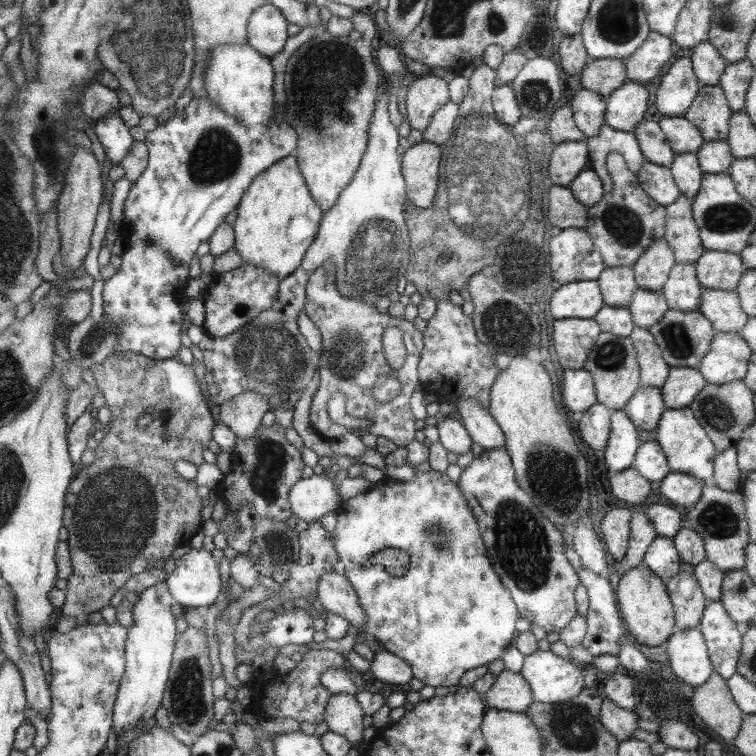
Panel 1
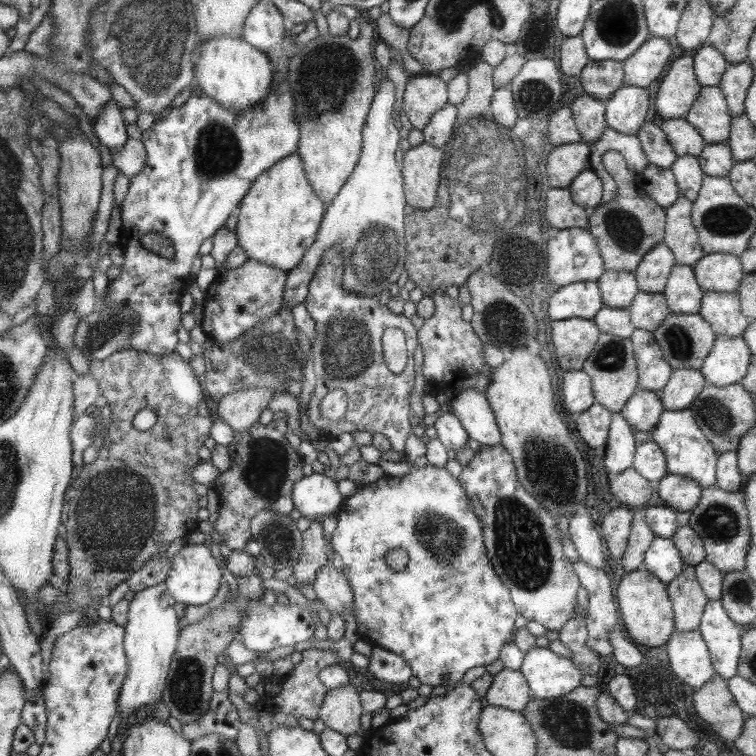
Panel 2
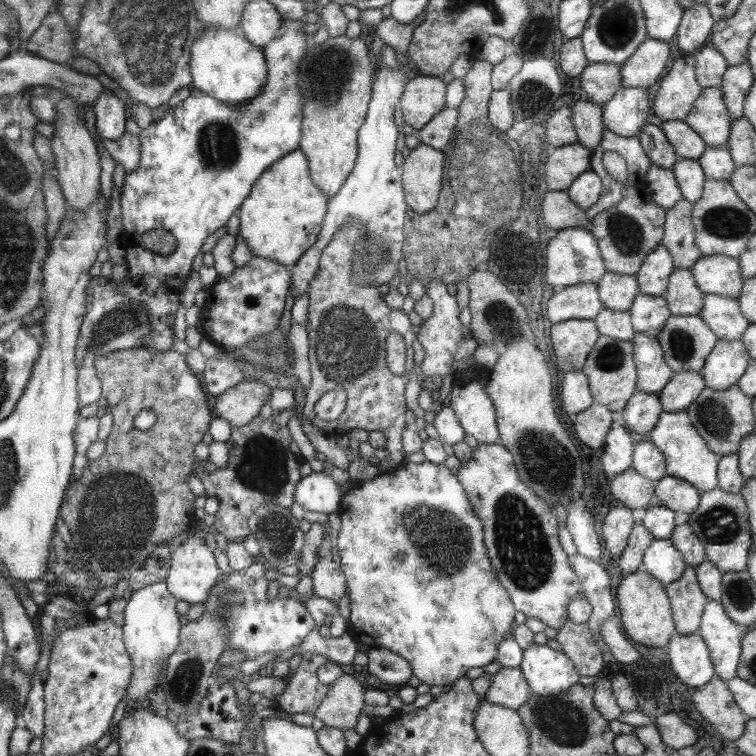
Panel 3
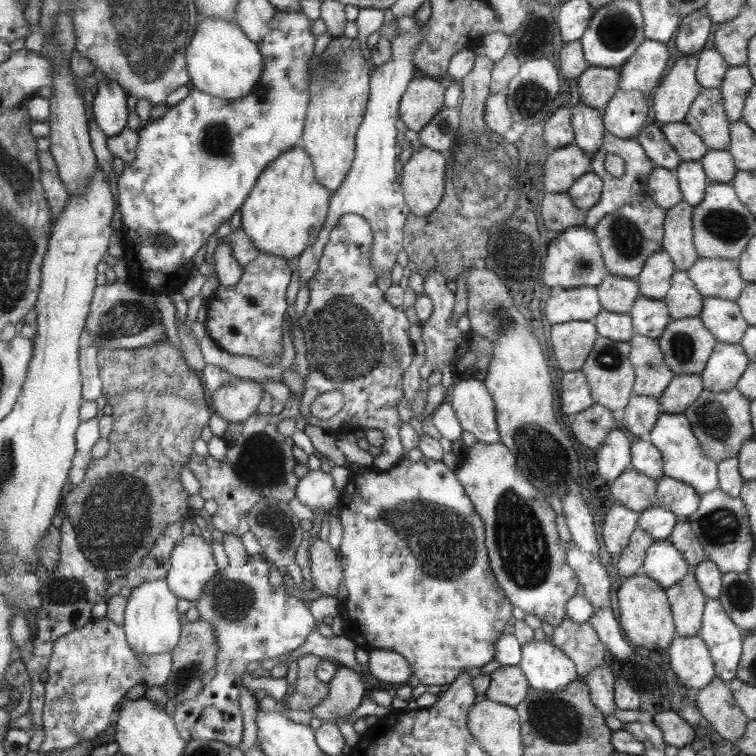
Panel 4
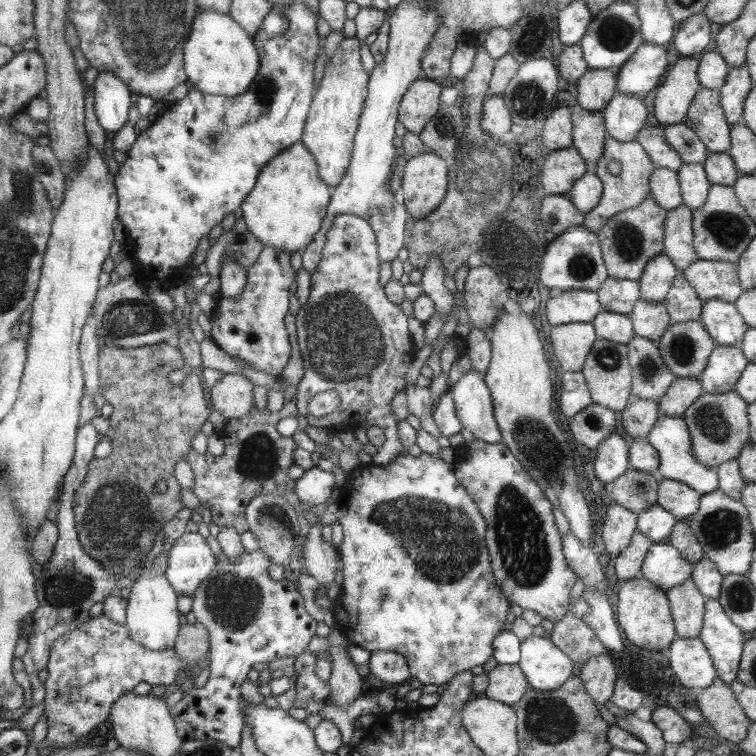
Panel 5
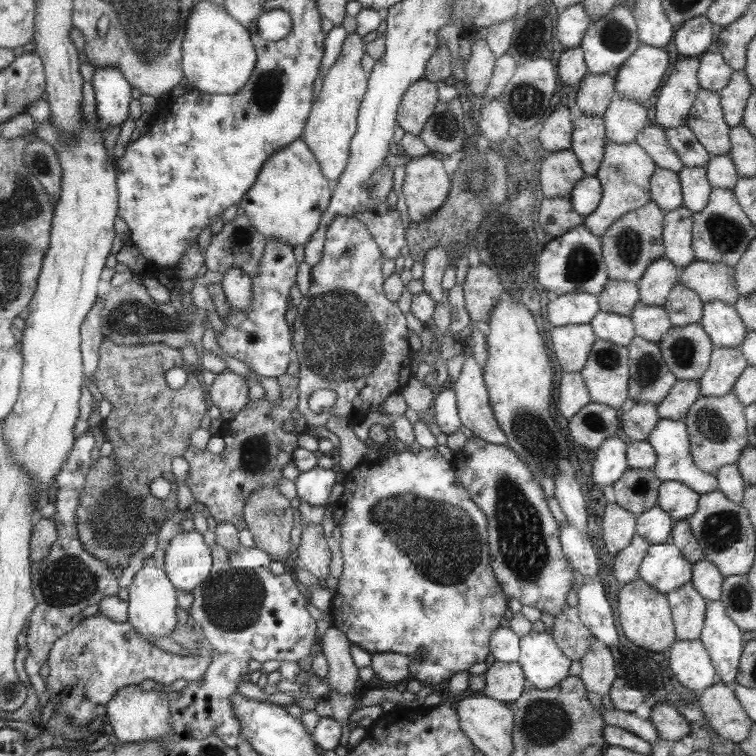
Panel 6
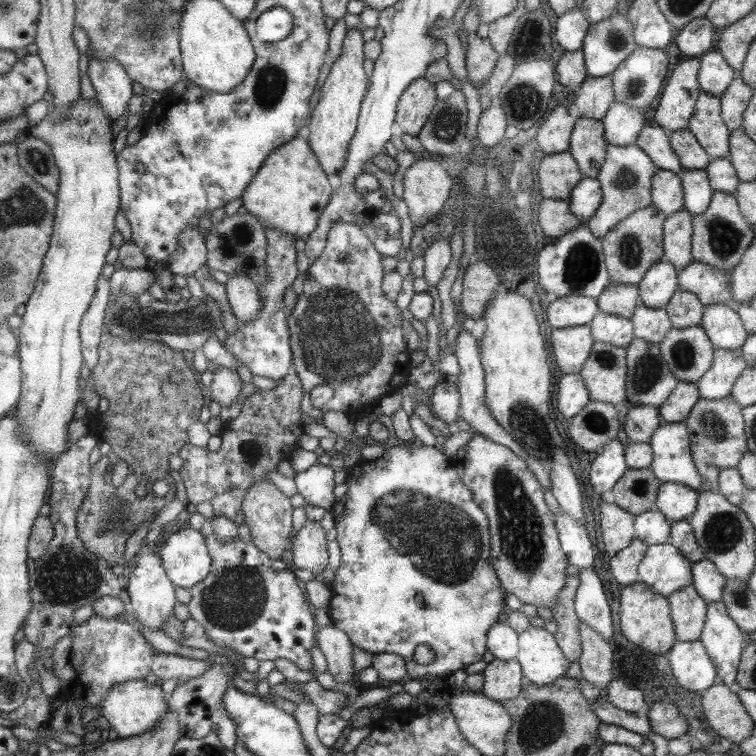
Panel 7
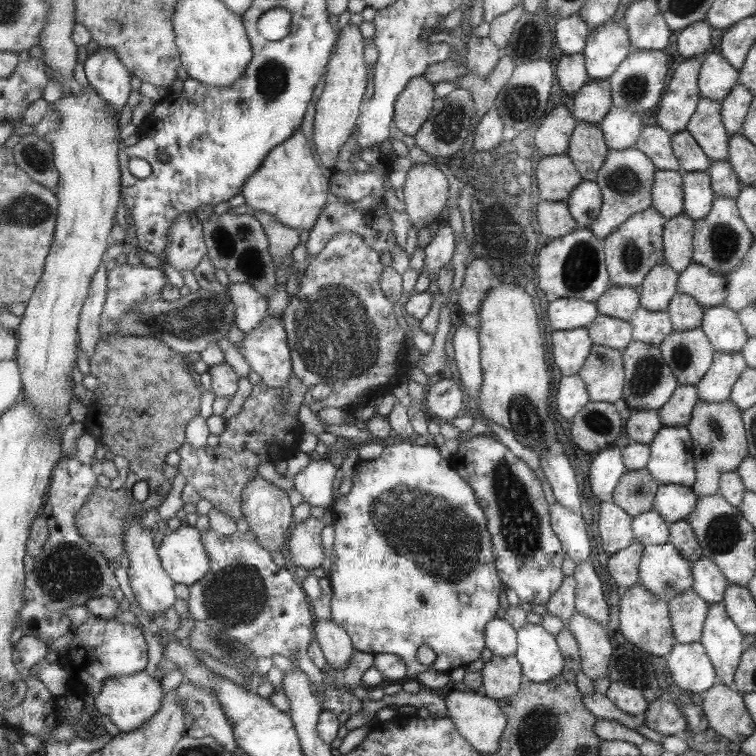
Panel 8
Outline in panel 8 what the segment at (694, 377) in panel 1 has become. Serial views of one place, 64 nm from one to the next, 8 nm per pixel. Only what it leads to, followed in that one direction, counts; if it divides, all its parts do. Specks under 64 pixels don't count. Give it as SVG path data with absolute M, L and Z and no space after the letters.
M679 385L676 393L658 411L666 427L688 427L693 420L693 411L700 401L696 386Z

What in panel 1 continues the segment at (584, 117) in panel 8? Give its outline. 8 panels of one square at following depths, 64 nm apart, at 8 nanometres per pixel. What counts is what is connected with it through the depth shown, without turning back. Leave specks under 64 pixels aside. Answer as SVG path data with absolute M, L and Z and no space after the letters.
M617 58L593 59L581 73L582 88L600 93L608 98L628 80L625 60Z

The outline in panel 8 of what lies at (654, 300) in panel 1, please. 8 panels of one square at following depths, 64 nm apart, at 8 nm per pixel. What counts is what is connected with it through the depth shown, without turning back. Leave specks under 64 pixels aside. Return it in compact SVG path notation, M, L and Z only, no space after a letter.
M639 306L632 316L633 340L660 347L673 332L672 319L667 311L654 312Z

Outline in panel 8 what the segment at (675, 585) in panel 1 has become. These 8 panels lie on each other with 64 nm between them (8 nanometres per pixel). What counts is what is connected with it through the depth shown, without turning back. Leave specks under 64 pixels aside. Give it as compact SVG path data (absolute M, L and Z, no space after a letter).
M692 589L670 600L672 630L679 643L690 644L701 640L705 620L709 616L709 605L697 591Z

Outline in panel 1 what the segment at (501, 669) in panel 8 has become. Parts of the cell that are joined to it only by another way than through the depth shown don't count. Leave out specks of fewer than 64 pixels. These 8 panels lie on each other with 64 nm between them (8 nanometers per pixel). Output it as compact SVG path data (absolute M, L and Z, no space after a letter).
M504 669L495 677L484 701L488 708L525 713L533 704L533 691L522 674Z

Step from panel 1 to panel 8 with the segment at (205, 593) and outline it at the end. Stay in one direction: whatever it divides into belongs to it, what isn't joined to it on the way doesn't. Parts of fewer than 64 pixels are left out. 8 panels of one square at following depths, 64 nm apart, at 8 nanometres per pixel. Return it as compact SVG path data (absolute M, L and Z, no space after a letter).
M181 526L164 536L159 550L162 566L178 584L192 586L209 572L209 553L196 527Z

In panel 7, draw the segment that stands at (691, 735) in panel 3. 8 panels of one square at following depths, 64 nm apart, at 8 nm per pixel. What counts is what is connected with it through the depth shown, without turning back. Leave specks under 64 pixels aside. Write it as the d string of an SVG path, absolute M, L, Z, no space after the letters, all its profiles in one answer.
M654 702L649 704L648 722L652 730L667 740L674 740L688 730L688 721L672 702Z

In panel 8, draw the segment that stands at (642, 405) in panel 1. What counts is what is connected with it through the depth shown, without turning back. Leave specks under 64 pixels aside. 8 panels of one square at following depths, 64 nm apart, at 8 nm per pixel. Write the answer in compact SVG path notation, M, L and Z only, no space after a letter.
M633 410L627 414L626 433L630 442L650 445L663 428L656 410Z

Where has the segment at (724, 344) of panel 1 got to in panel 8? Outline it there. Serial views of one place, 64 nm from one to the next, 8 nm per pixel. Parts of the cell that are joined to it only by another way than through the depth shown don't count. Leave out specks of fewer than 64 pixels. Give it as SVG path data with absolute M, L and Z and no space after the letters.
M716 351L713 356L713 367L696 386L700 400L708 403L729 401L733 387L748 368L741 352L723 353Z

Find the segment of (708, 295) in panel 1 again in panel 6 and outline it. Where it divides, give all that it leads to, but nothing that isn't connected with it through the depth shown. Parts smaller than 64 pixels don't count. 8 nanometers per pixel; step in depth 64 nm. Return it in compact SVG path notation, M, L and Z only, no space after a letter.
M712 301L704 303L704 310L699 323L709 333L714 348L739 347L744 344L749 330L735 305Z

